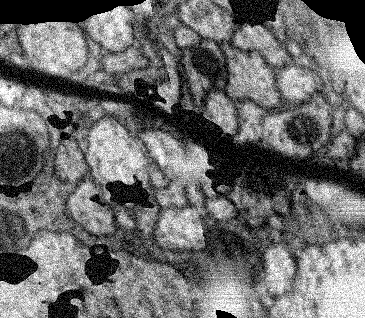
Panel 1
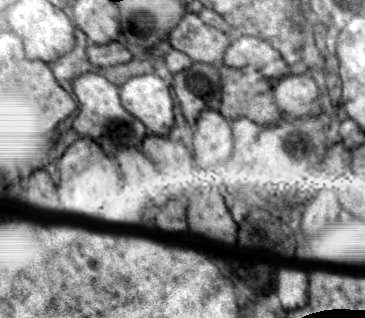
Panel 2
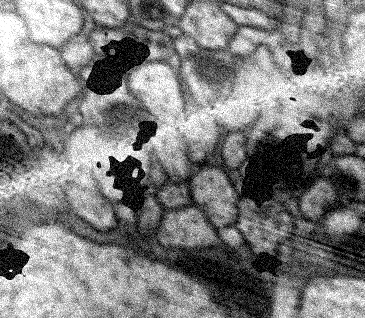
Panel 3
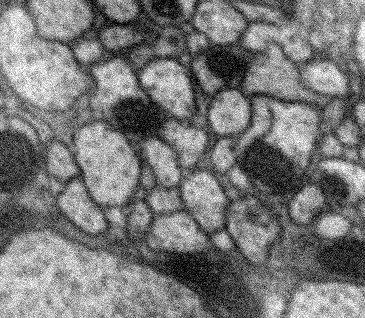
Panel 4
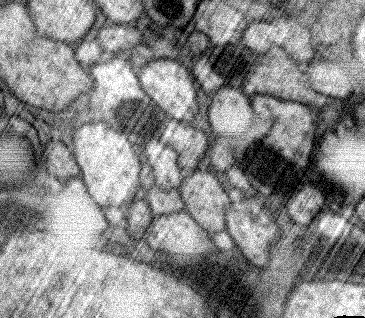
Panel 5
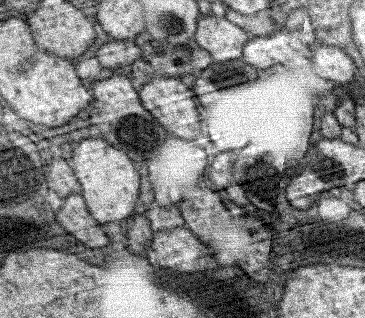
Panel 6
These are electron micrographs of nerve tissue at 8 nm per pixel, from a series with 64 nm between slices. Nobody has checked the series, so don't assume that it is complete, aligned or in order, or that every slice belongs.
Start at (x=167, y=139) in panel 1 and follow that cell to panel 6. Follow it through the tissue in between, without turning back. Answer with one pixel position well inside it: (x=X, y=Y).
(x=168, y=193)

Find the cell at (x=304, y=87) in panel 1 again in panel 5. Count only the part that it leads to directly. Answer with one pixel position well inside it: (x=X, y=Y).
(x=332, y=80)

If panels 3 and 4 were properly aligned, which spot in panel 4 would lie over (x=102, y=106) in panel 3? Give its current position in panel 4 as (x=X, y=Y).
(x=112, y=102)

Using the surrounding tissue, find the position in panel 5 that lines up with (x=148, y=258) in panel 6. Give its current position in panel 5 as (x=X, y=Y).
(x=148, y=242)

